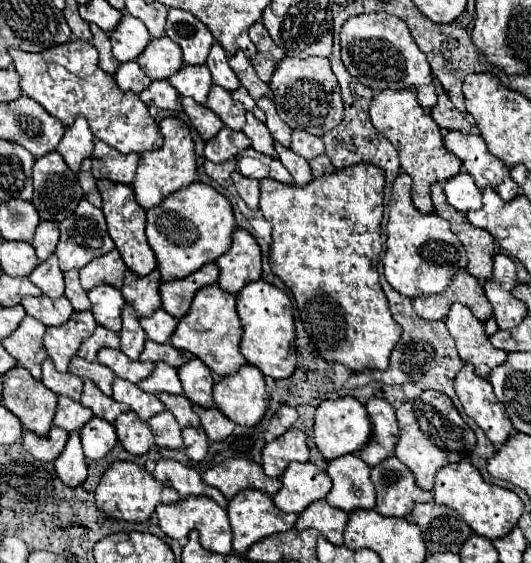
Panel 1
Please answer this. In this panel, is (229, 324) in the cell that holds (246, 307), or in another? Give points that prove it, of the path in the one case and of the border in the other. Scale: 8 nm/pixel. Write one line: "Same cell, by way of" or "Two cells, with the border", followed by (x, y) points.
Two cells, with the border (236, 295), (237, 314), (239, 315), (243, 327), (240, 351), (248, 363)

